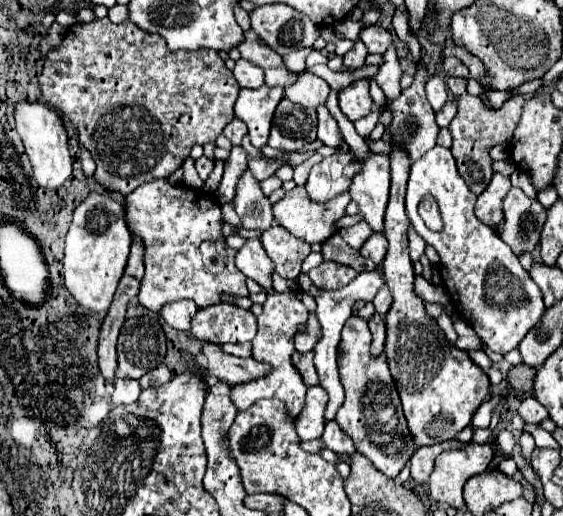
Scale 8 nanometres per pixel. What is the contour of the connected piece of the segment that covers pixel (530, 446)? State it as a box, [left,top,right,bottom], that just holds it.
[520,432,536,464]

